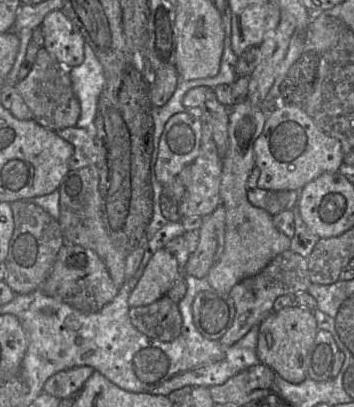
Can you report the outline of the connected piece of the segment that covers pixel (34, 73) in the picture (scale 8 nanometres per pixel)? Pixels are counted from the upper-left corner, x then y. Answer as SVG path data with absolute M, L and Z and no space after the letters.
M44 47L37 52L28 75L16 83L16 89L41 126L58 131L76 126L80 117L80 103L74 93L69 68L60 64Z

